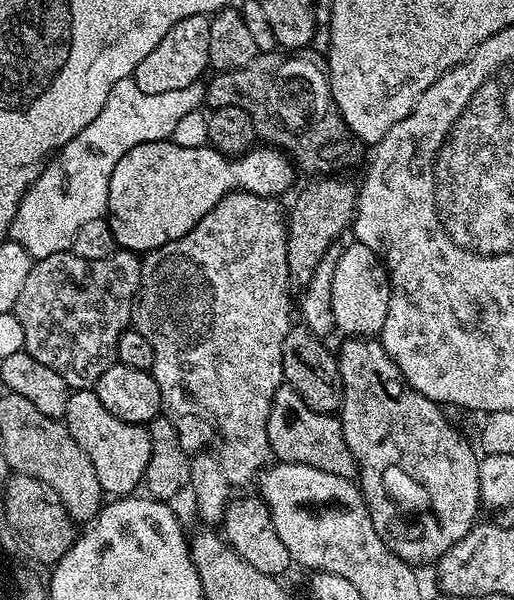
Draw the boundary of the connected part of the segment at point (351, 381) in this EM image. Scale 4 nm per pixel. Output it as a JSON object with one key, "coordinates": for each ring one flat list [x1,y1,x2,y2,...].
{"coordinates":[[349,336,344,341,345,343,342,344,341,350,338,349,336,351,339,372,341,373,341,408,339,417,341,427,343,428,343,440,347,440,347,448,351,448,351,456,355,456,357,461,359,487,369,508,371,523,374,524,375,531,379,534,379,539,383,540,387,548,395,556,401,557,402,560,417,568,421,568,424,562,429,562,429,564,436,563,437,559,442,558,455,544,459,544,459,540,463,540,463,536,467,536,467,532,478,521,477,508,479,509,482,505,478,451,475,449,475,446,475,451,473,451,472,444,449,423,448,416,444,414,446,411,438,403,433,402,427,396,423,396,410,382,405,381,404,376,399,372,399,368,393,363,391,356,387,356,387,352,381,347,381,343,376,337]]}

